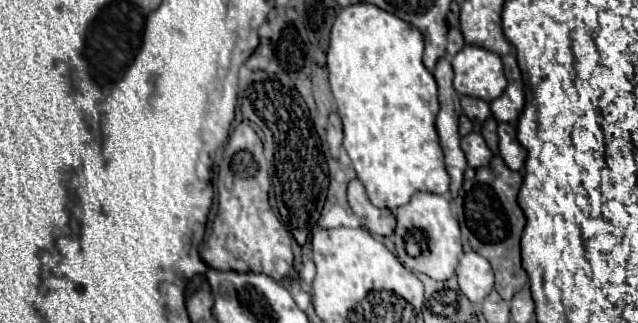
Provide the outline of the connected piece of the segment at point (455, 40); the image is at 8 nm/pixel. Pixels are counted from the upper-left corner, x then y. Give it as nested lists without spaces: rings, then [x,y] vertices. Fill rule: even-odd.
[[[450,28],[450,34],[448,34],[448,56],[454,56],[458,50],[462,50],[464,46],[464,38],[462,38],[462,32],[458,28]]]

